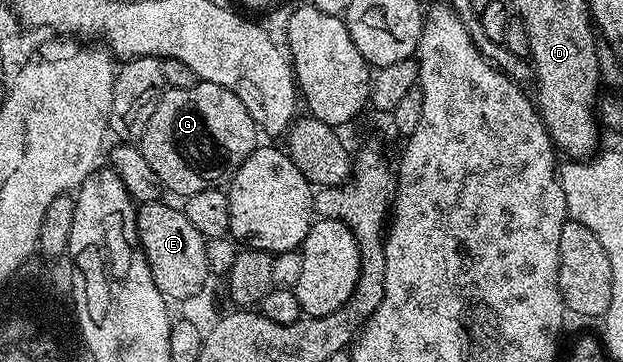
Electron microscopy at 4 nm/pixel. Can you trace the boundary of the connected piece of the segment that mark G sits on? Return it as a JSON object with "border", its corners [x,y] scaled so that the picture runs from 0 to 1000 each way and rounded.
{"border":[[[319,224],[299,240],[273,240],[258,260],[223,403],[260,519],[295,544],[326,533],[326,522],[360,519],[416,401],[413,373],[413,337],[371,246]]]}

